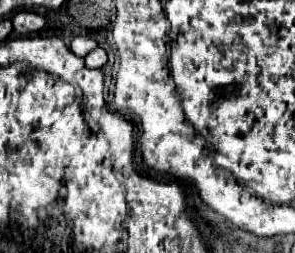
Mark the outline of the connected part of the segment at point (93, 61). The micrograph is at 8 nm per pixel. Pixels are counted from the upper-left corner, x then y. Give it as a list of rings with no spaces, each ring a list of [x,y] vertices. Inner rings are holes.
[[[101,47],[93,49],[93,51],[87,53],[87,57],[85,57],[85,65],[91,67],[91,69],[99,69],[99,67],[103,67],[105,63],[107,63],[107,53],[105,53],[105,49],[101,49]]]

